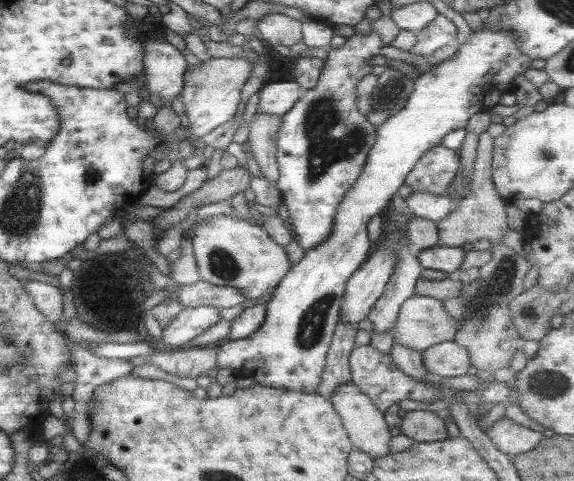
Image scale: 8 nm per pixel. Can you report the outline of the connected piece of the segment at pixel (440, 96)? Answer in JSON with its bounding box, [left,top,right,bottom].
[217,25,532,393]

